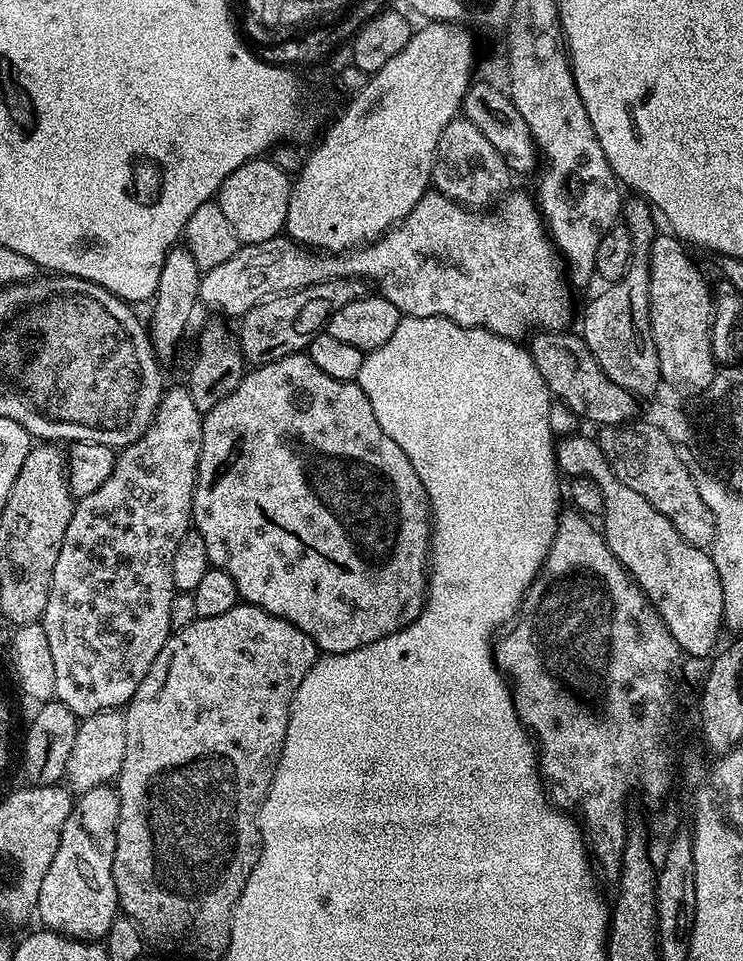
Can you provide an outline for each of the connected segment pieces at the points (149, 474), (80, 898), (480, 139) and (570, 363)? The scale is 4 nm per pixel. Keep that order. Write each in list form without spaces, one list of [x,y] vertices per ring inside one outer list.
[[[169,387],[164,397],[160,399],[160,405],[154,414],[151,426],[133,444],[127,444],[126,447],[119,449],[112,473],[102,482],[102,486],[98,486],[94,494],[86,494],[75,501],[70,526],[66,526],[66,534],[62,538],[62,550],[58,550],[58,562],[54,562],[50,598],[46,598],[46,610],[42,623],[46,630],[46,639],[50,642],[50,654],[54,654],[55,699],[61,700],[78,718],[123,709],[138,690],[142,678],[146,678],[146,670],[150,670],[158,650],[162,650],[162,646],[173,631],[170,622],[170,602],[174,595],[172,586],[174,549],[178,547],[178,538],[182,538],[182,534],[189,532],[192,524],[192,495],[196,485],[198,454],[202,450],[203,425],[203,415],[198,410],[198,406],[194,406],[194,402],[188,397],[187,387]]]
[[[103,784],[94,790],[86,790],[75,797],[66,826],[62,826],[62,838],[58,842],[58,854],[42,878],[42,890],[38,890],[35,915],[45,929],[71,936],[73,940],[103,941],[110,930],[110,922],[118,915],[120,903],[114,886],[114,854],[116,853],[116,819],[118,818],[118,794],[115,787]]]
[[[463,116],[453,117],[436,143],[435,162],[432,164],[432,184],[435,191],[468,208],[484,208],[507,191],[511,171],[501,154],[488,138]]]
[[[540,330],[531,337],[533,340],[532,344],[530,343],[530,351],[534,366],[538,366],[538,374],[542,374],[548,391],[557,401],[567,404],[569,410],[581,421],[589,420],[590,423],[596,424],[595,426],[635,421],[637,397],[622,390],[622,386],[610,382],[608,375],[598,366],[594,354],[590,354],[583,336],[571,336],[570,333],[568,330]]]

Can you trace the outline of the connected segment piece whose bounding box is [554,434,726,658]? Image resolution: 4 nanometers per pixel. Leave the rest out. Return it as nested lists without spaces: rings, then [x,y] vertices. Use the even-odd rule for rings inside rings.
[[[564,434],[555,441],[554,449],[556,452],[556,467],[565,477],[588,476],[602,490],[604,499],[604,510],[602,513],[602,535],[608,549],[618,558],[624,571],[629,573],[636,585],[644,591],[648,601],[651,602],[656,613],[662,618],[662,622],[670,630],[674,642],[680,647],[681,653],[687,656],[705,656],[713,655],[717,647],[716,639],[722,633],[724,623],[724,598],[726,595],[725,581],[720,579],[720,572],[714,566],[711,555],[705,549],[694,546],[674,530],[670,518],[666,514],[660,514],[638,494],[638,490],[630,490],[626,482],[622,482],[610,470],[606,462],[606,454],[600,448],[595,439],[581,434]]]

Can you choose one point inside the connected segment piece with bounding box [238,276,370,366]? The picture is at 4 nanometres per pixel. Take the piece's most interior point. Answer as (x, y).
(280, 326)

